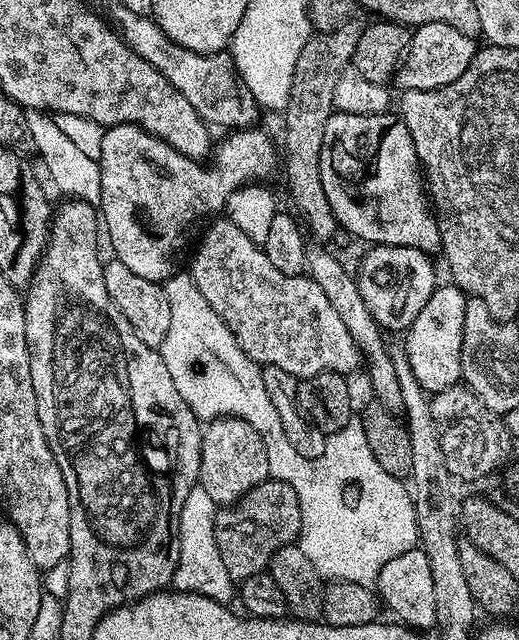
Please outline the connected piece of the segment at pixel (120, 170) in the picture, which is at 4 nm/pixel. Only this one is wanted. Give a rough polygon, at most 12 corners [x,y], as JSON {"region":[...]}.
{"region":[[136,124],[104,131],[101,224],[156,282],[281,152],[258,126],[207,163]]}

